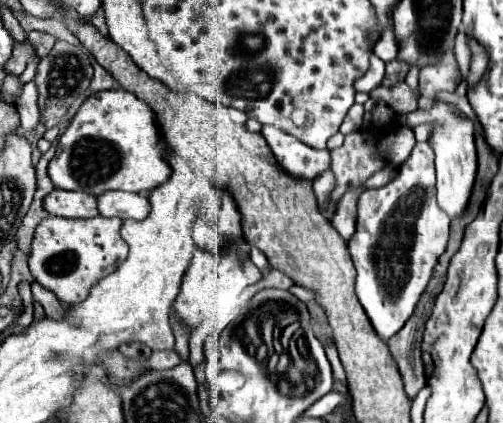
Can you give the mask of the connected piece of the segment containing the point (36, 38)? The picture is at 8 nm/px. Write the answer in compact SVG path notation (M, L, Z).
M31 31L31 33L27 33L27 41L33 45L37 57L45 57L45 55L51 53L53 43L55 43L55 37L53 35L47 35L47 33Z

